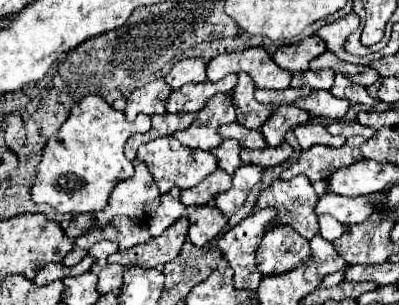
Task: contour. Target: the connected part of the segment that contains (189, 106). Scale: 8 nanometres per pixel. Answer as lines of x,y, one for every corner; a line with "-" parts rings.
228,74
226,78
218,82
202,82
202,84
184,84
178,90
172,90
166,100
166,110
176,112
190,112
196,114
208,98
212,98
216,92
230,92
236,86
238,76

